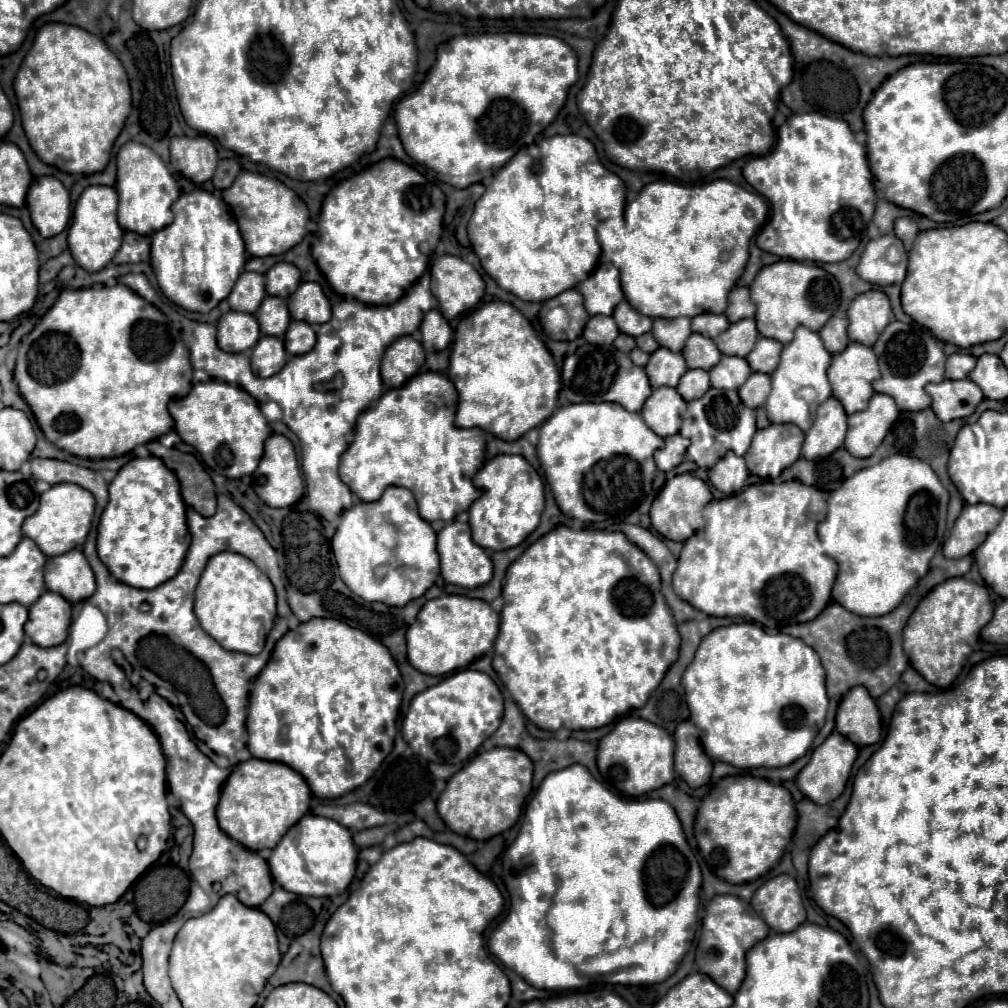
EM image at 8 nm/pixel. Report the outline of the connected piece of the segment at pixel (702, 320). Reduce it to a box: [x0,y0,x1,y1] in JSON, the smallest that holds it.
[692,314,728,338]

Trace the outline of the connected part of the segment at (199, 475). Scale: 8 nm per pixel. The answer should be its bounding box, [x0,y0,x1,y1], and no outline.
[172,460,216,516]

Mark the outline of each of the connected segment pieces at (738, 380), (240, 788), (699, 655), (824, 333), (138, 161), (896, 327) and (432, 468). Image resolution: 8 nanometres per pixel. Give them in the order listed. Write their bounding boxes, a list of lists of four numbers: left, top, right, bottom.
[[710,356,752,390],[216,758,310,852],[682,622,826,768],[818,316,848,354],[116,142,180,236],[872,322,946,412],[340,372,484,522]]

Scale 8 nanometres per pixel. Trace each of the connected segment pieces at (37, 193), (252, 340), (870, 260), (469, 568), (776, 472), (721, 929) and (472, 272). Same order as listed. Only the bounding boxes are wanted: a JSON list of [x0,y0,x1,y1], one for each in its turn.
[[26,176,70,238],[218,312,260,352],[856,234,908,286],[436,520,492,588],[744,424,804,480],[696,894,768,994],[432,256,484,320]]

